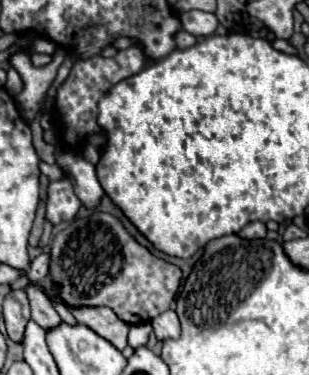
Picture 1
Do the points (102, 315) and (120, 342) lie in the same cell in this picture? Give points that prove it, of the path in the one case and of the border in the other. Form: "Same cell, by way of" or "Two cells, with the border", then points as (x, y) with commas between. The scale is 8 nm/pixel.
Same cell, by way of (106, 330)

